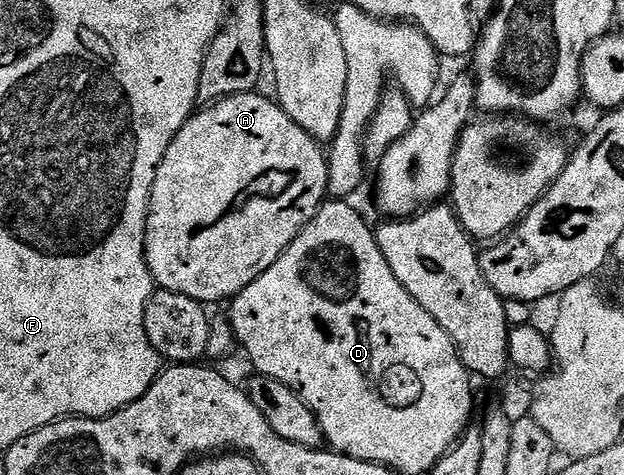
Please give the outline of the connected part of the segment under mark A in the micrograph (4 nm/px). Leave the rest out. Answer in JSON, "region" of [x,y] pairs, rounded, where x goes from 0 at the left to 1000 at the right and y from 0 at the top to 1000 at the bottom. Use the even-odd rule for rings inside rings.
{"region":[[[401,194],[396,198],[378,198],[369,206],[359,206],[349,215],[330,221],[327,227],[311,236],[287,269],[280,295],[268,312],[255,354],[248,362],[248,387],[242,396],[239,415],[239,453],[236,455],[236,480],[232,482],[232,545],[239,558],[239,571],[247,596],[260,611],[292,617],[324,640],[335,636],[361,636],[380,625],[396,598],[402,598],[417,577],[428,573],[441,547],[455,531],[486,488],[486,480],[505,453],[514,427],[522,423],[527,398],[524,396],[524,362],[527,360],[527,337],[516,301],[505,297],[436,204],[423,206],[418,194]]]}

